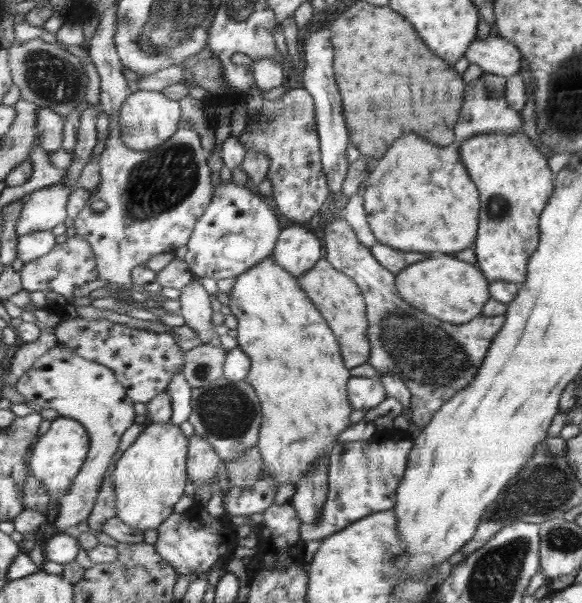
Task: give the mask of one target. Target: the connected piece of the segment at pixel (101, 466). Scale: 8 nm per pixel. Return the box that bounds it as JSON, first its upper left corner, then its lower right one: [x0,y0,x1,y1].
[16,344,136,533]

